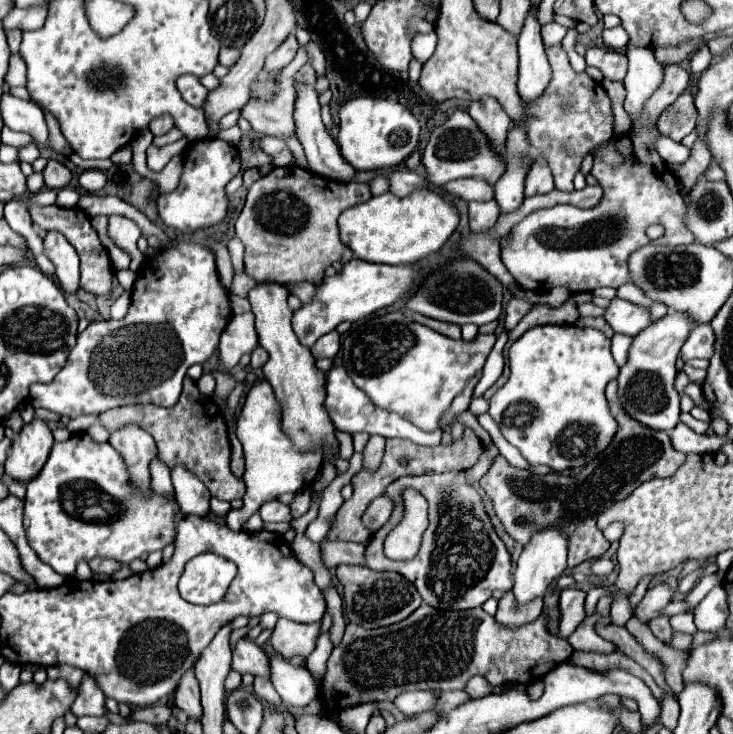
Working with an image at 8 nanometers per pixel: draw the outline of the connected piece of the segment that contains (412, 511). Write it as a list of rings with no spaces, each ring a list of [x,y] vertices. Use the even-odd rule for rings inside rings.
[[[406,490],[404,506],[406,506],[406,514],[402,522],[388,534],[384,542],[384,552],[396,560],[406,560],[418,552],[422,532],[426,530],[428,524],[428,504],[422,494],[414,490]]]

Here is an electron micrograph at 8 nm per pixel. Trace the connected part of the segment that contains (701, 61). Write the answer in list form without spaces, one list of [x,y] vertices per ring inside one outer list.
[[[702,44],[702,46],[696,50],[696,54],[690,58],[690,70],[694,68],[692,72],[694,72],[694,74],[700,74],[700,72],[704,72],[704,70],[708,68],[710,60],[712,60],[712,54],[710,54],[708,46]]]

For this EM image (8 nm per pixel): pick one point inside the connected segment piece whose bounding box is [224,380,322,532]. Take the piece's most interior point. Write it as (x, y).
(273, 467)

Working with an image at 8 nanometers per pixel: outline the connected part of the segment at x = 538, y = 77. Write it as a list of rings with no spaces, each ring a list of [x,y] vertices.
[[[532,4],[524,28],[518,36],[518,54],[520,54],[520,78],[518,78],[518,94],[530,102],[538,98],[546,84],[550,82],[550,64],[544,54],[544,42],[540,36],[540,22],[536,20],[538,4]]]

